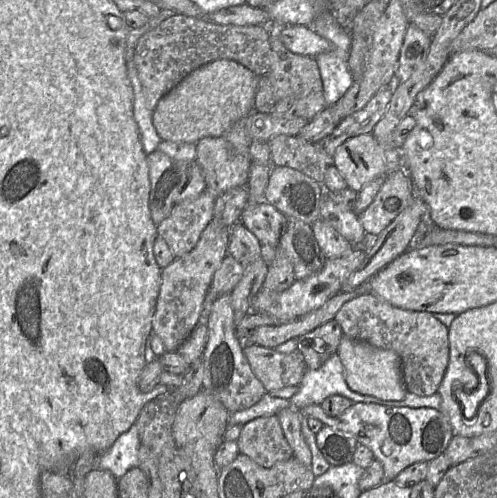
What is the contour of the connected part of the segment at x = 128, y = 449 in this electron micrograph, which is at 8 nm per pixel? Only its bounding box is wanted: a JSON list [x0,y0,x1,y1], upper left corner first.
[96,423,139,480]

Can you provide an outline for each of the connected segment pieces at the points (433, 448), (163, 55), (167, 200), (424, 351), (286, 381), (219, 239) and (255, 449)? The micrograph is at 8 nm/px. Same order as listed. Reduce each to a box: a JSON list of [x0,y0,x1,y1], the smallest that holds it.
[[304,403,453,481],[134,14,272,112],[147,149,206,226],[334,292,449,396],[243,343,307,392],[152,217,229,352],[236,415,293,468]]

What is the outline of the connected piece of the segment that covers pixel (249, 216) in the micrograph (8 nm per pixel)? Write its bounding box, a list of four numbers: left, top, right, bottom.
[239,201,287,248]

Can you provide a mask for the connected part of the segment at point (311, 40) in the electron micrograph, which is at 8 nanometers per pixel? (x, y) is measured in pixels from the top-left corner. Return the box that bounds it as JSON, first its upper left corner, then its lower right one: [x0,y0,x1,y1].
[281,25,331,57]

